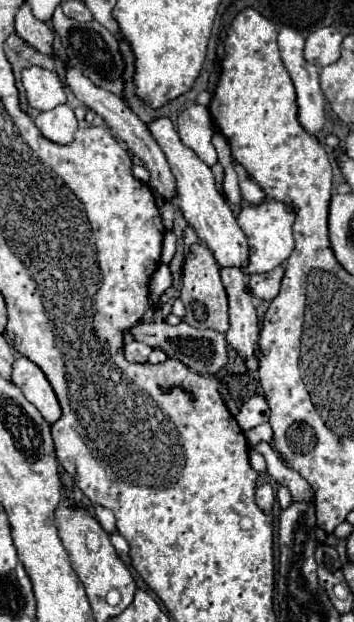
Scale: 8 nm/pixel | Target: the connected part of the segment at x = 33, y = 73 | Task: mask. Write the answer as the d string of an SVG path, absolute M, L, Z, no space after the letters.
M41 67L23 69L23 87L27 91L27 99L31 107L39 111L49 111L67 101L65 89L59 77Z

